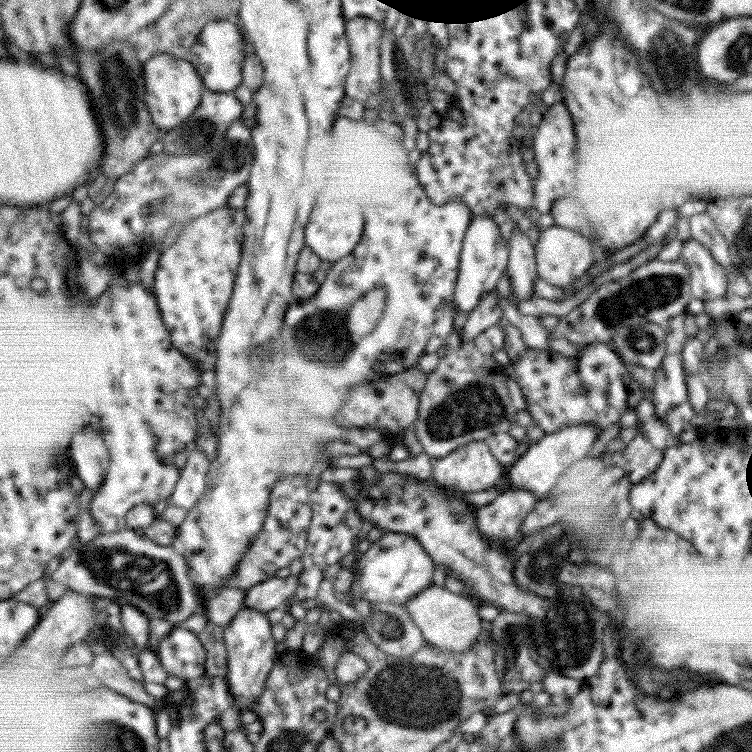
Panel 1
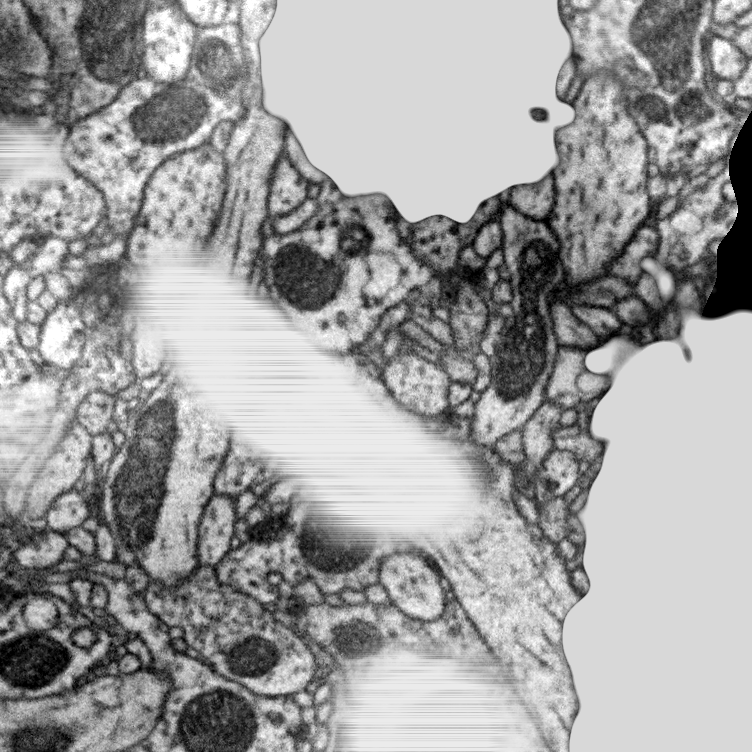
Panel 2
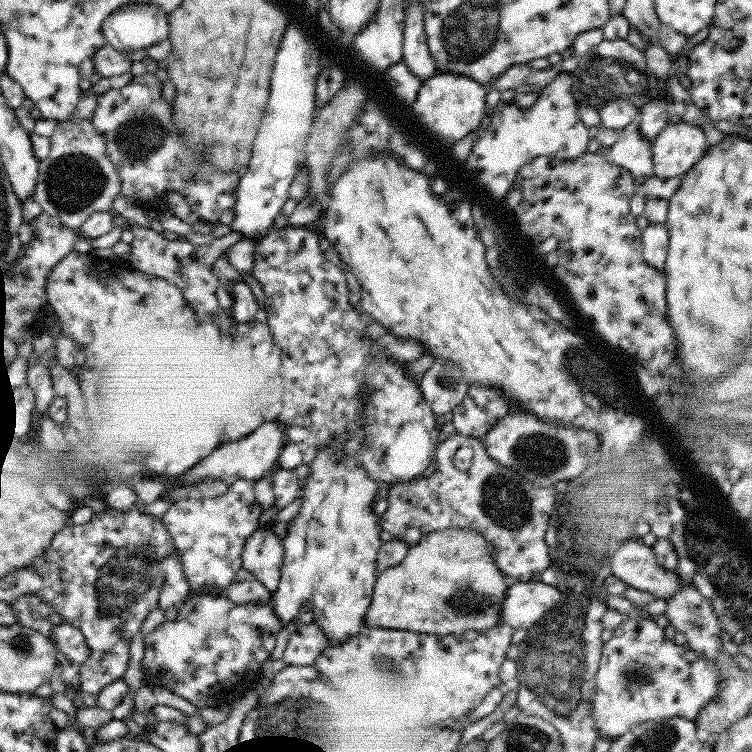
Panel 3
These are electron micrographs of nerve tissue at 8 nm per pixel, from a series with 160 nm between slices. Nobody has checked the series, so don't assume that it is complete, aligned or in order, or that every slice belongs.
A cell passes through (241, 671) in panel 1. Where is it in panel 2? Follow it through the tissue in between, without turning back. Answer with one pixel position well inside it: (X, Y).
(218, 521)

